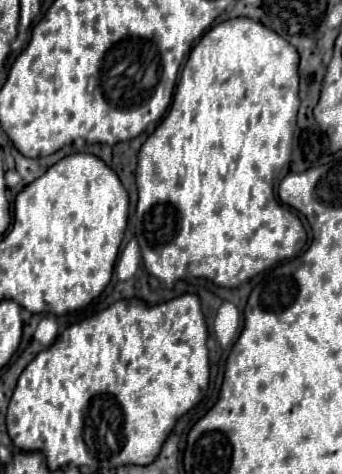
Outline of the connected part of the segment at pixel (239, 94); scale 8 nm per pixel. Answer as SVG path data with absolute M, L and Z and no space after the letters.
M236 17L236 19L228 19L228 21L214 25L210 31L204 33L204 37L192 49L192 53L186 61L186 67L182 69L172 107L170 107L168 115L160 121L158 129L140 147L138 169L136 169L136 187L138 187L136 239L140 243L146 269L164 287L172 287L178 279L184 279L186 275L206 277L222 287L238 287L240 283L252 279L254 275L272 267L274 263L278 263L282 259L296 257L304 249L306 231L302 227L302 221L290 209L282 207L274 197L274 181L280 169L290 161L292 133L294 133L296 113L298 113L298 105L300 105L300 99L298 99L298 59L300 57L298 57L294 45L290 45L284 37L280 37L276 31L268 29L260 21L254 21L248 17Z

